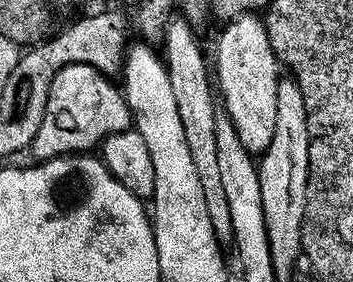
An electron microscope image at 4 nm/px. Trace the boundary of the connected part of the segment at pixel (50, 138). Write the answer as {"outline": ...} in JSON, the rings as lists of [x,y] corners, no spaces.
{"outline":[[[69,63],[65,67],[61,67],[61,71],[57,71],[57,75],[53,75],[53,79],[49,83],[49,91],[45,95],[44,103],[41,105],[41,116],[38,118],[36,127],[35,127],[35,137],[31,141],[29,146],[29,153],[32,153],[32,158],[38,159],[39,161],[48,161],[52,157],[60,157],[63,154],[86,154],[88,151],[94,150],[95,145],[98,146],[102,141],[106,139],[109,135],[114,133],[120,133],[126,129],[132,128],[133,118],[131,116],[131,106],[127,103],[127,98],[121,92],[120,86],[119,89],[117,86],[111,83],[112,78],[108,74],[97,71],[92,65],[86,65],[85,63]]]}

